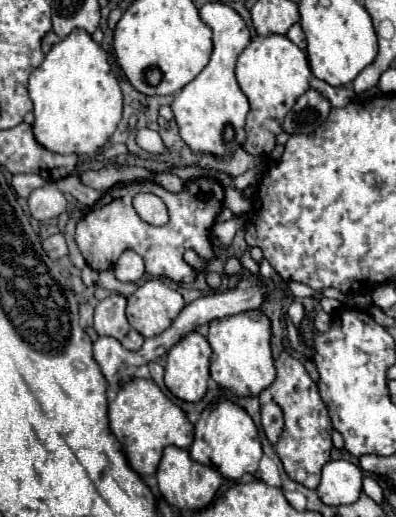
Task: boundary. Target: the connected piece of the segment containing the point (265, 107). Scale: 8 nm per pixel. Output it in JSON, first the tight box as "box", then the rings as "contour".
{"box":[236,34,312,156],"contour":[[[280,34],[256,36],[250,42],[250,46],[240,52],[238,62],[236,62],[236,80],[238,80],[242,92],[246,94],[248,102],[250,102],[250,112],[248,112],[248,118],[246,118],[246,142],[242,146],[248,154],[268,156],[274,150],[276,136],[282,132],[282,120],[292,110],[296,100],[310,88],[310,84],[308,84],[310,76],[312,76],[312,72],[310,72],[306,54],[296,44],[292,44],[286,36],[280,36]]]}

